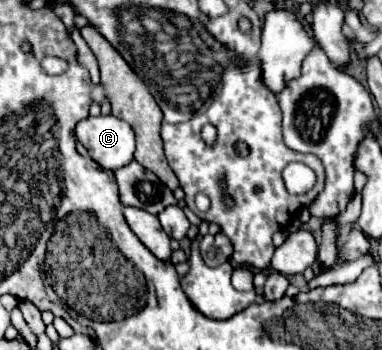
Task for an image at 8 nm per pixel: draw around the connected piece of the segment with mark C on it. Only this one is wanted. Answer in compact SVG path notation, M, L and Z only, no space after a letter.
M87 116L75 126L77 142L81 142L89 156L105 170L121 168L133 160L135 134L131 126L113 116Z

